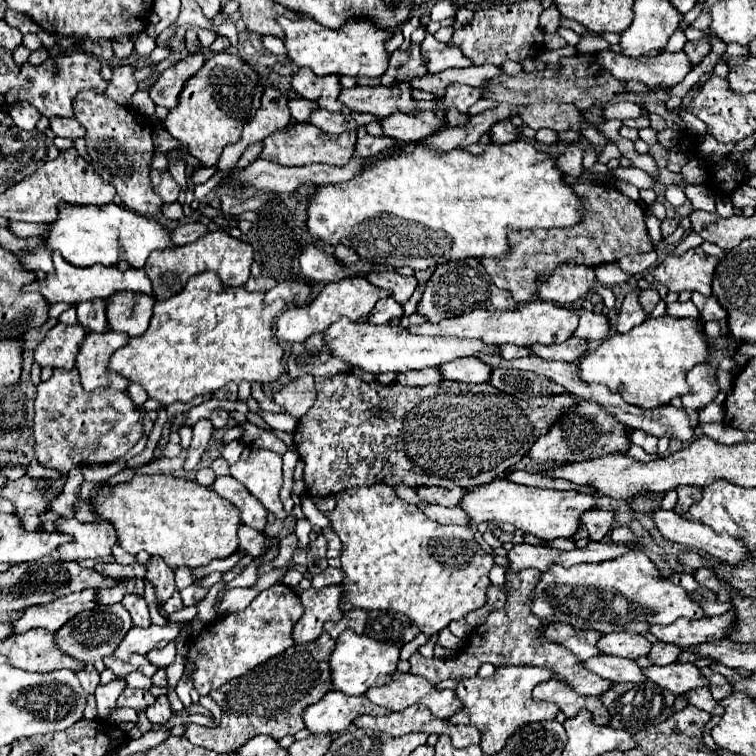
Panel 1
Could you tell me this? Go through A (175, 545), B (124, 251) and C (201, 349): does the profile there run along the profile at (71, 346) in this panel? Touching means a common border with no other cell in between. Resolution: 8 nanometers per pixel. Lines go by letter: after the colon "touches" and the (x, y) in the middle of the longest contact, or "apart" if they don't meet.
A: apart
B: apart
C: touches (78, 349)

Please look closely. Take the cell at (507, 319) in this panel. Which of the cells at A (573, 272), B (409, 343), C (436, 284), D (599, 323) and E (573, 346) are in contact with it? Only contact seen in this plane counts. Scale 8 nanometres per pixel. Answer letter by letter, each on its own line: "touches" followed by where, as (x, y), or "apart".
A: touches (551, 302)
B: touches (452, 336)
C: touches (463, 314)
D: touches (577, 322)
E: touches (552, 343)

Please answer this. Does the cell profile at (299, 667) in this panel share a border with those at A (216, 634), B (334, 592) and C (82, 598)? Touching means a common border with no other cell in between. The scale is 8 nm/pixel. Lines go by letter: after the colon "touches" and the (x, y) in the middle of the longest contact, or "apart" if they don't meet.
A: touches (250, 669)
B: touches (310, 641)
C: apart

